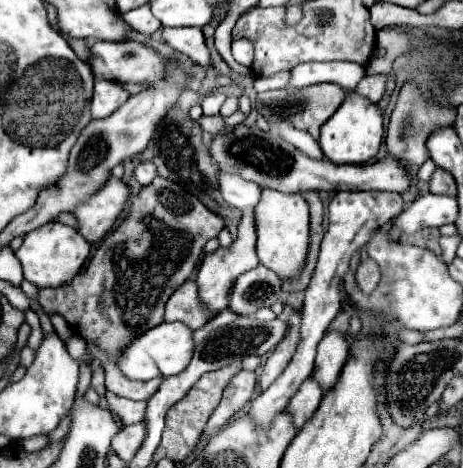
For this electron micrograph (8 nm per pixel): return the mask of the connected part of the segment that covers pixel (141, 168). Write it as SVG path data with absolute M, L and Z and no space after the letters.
M142 162L142 164L138 164L138 166L134 168L134 178L136 178L142 186L150 184L154 176L156 176L156 170L154 170L154 164L152 164L152 162Z

